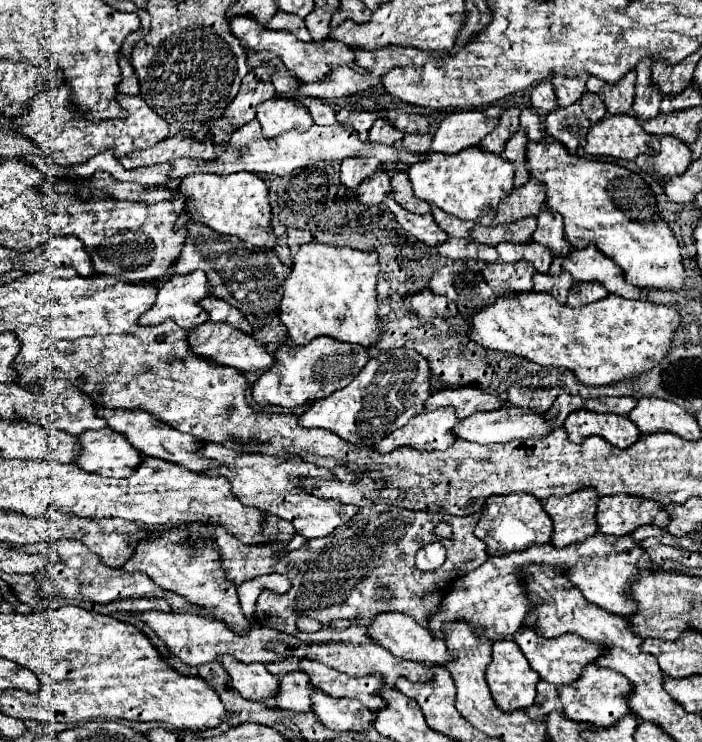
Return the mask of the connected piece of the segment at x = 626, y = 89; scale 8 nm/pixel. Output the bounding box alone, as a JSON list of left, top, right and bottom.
[586,71,636,113]

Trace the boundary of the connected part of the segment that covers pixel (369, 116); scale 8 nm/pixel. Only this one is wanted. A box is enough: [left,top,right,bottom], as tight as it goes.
[336,109,380,141]

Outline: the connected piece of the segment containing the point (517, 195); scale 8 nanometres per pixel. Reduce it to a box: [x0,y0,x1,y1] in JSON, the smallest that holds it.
[492,179,546,225]

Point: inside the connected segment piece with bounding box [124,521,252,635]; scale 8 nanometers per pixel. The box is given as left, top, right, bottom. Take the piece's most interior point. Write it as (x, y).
(183, 560)

